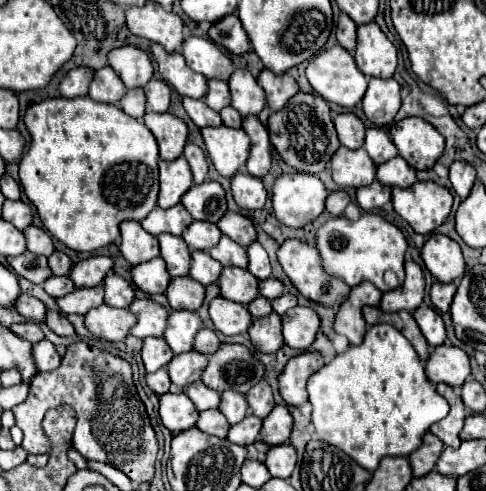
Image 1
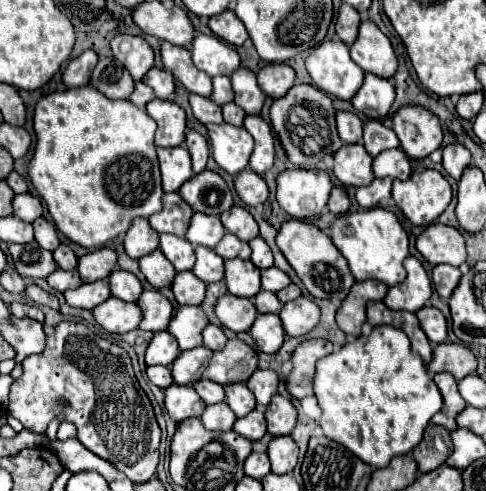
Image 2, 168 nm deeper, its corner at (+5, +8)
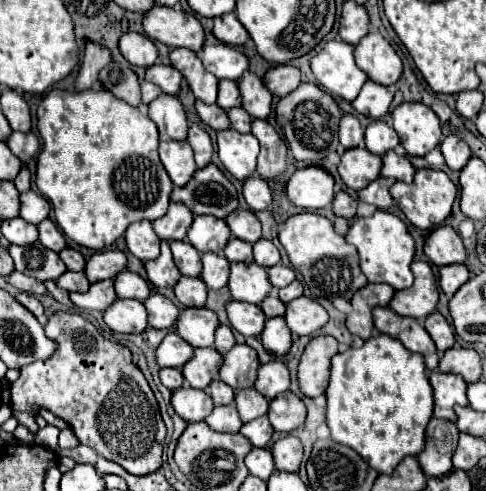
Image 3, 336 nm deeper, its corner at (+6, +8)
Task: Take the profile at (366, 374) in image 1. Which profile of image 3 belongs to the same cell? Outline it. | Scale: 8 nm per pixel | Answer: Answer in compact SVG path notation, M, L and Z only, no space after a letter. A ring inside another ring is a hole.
M378 334L368 338L360 348L348 348L332 356L326 402L326 424L332 432L332 440L356 450L380 474L390 474L404 456L416 456L424 448L424 430L434 408L432 386L426 378L422 356L408 352L402 342L392 336Z

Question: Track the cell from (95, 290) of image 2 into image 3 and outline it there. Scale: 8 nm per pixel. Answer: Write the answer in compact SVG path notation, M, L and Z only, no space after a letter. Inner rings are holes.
M102 280L90 286L88 292L72 292L70 300L78 306L78 308L86 308L86 310L100 310L104 312L116 298L114 292L114 282L112 280Z

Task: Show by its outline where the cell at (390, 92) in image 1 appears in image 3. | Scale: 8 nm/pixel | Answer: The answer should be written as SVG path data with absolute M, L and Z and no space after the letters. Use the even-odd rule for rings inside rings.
M366 80L366 84L362 86L358 98L352 102L352 106L360 114L378 120L384 114L388 114L390 102L392 102L392 90L390 88L386 88L382 84L376 84L372 80Z

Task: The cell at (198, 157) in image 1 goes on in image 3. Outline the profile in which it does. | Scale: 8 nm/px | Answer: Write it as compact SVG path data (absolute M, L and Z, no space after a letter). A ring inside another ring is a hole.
M192 124L190 130L188 130L188 142L194 150L194 158L196 158L196 166L198 168L204 168L206 164L210 164L210 158L212 158L212 140L208 136L208 132L204 128L200 128L198 124Z

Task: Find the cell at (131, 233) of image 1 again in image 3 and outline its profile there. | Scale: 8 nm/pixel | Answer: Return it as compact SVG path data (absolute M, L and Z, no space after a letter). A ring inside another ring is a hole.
M148 220L130 224L130 228L126 230L126 246L142 262L154 260L160 254L160 238L156 236Z

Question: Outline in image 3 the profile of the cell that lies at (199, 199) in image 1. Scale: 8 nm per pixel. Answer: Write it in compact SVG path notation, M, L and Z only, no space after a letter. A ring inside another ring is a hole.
M216 164L196 170L186 186L172 190L170 198L186 204L196 216L210 214L226 218L238 208L238 192Z

